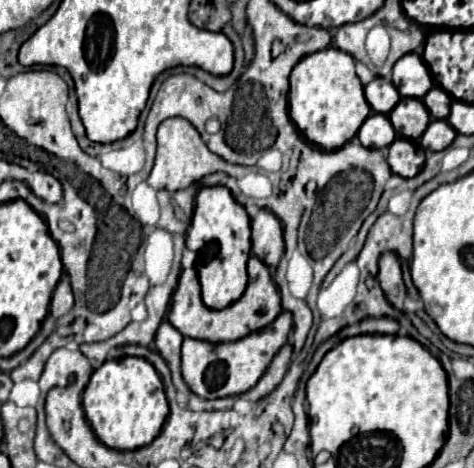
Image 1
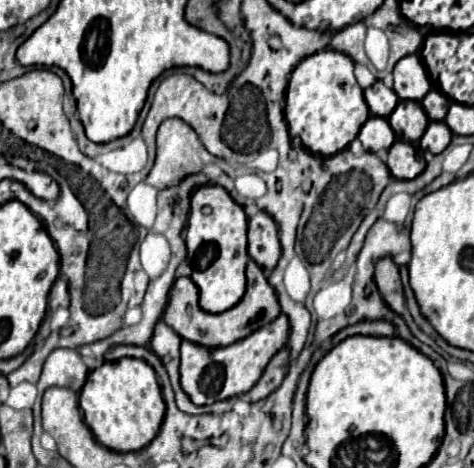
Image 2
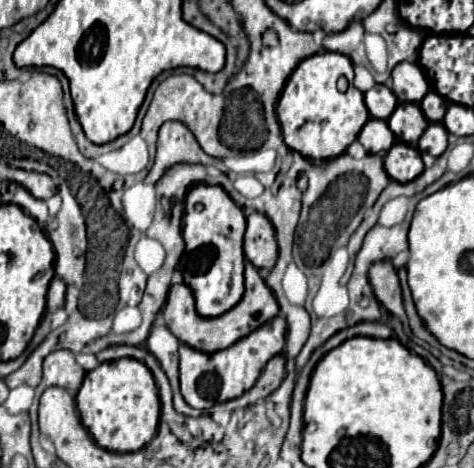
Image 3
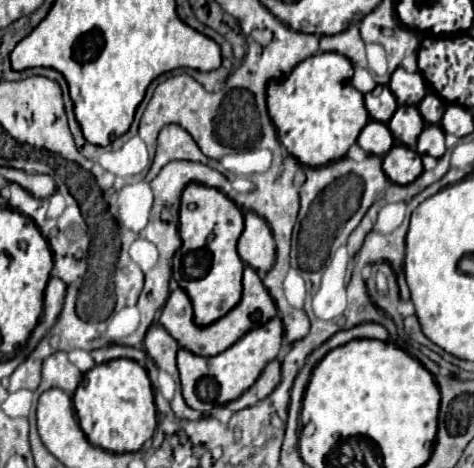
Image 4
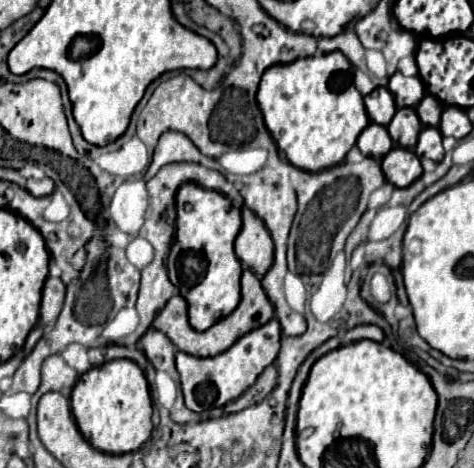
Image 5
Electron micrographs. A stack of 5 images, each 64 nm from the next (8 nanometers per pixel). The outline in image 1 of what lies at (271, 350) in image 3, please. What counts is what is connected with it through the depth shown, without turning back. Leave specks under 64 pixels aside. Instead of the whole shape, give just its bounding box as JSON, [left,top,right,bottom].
[182,312,292,398]

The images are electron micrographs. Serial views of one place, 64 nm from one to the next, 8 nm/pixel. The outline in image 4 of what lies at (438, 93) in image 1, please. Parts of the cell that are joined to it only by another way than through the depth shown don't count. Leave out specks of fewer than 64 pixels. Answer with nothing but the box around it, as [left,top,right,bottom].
[418,92,446,124]

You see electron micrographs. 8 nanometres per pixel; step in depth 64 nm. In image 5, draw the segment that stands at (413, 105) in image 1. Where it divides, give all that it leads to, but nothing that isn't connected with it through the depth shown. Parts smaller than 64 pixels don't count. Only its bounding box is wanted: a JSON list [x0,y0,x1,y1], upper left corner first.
[388,108,422,150]

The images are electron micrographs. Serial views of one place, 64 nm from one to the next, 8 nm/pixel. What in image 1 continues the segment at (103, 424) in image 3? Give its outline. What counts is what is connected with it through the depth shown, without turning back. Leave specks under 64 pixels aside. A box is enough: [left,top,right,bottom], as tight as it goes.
[82,356,170,450]

